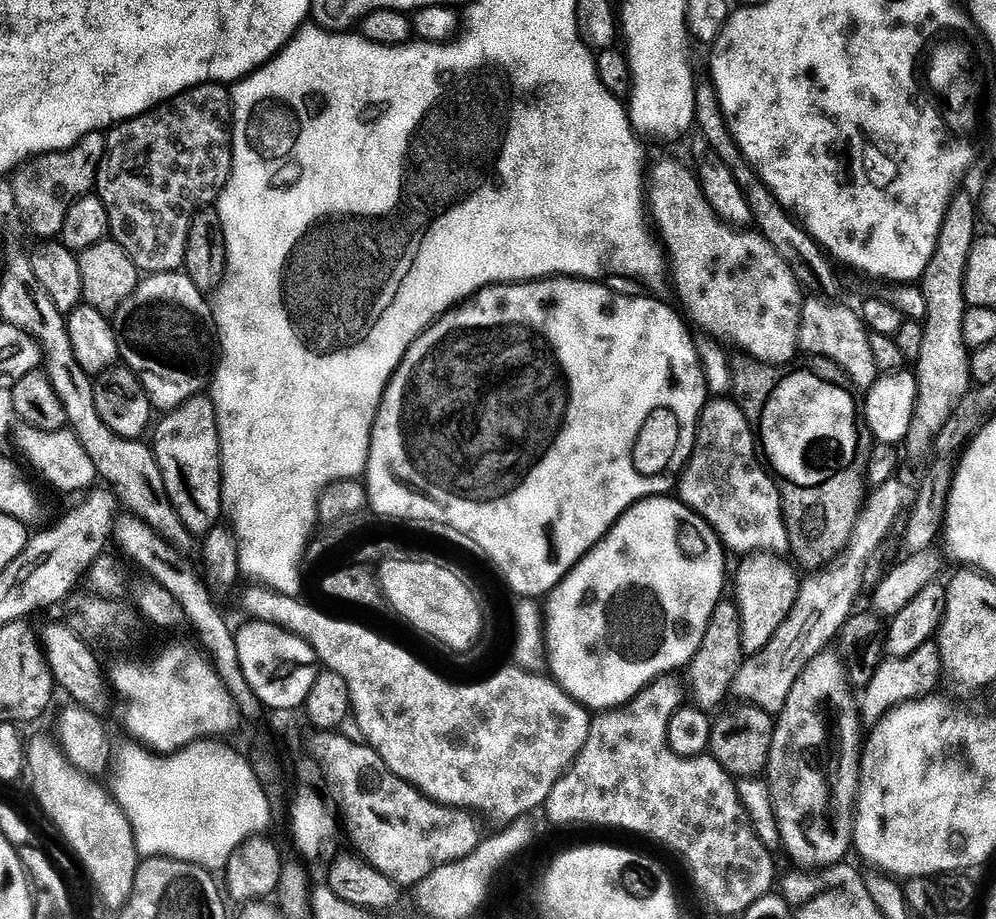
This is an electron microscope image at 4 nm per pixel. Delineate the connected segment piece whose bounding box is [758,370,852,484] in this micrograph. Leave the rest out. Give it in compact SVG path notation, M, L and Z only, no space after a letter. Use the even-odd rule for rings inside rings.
M809 370L781 375L777 388L765 404L758 427L759 447L777 477L788 476L798 484L816 484L821 480L820 474L806 465L808 445L834 436L832 424L848 424L852 420L850 411L834 410L831 388L830 382L816 378Z

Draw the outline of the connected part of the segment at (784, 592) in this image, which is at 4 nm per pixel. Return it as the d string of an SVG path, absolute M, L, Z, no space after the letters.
M748 558L736 572L736 598L734 605L739 613L740 651L745 657L761 652L772 641L774 634L790 614L796 595L799 593L801 577L792 570L780 568L772 560Z

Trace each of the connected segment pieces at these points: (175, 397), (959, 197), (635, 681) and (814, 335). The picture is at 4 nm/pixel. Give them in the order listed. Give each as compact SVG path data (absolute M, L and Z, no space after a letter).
M183 271L145 275L130 298L126 298L126 302L122 302L122 306L111 313L110 323L114 330L114 342L118 342L120 360L140 377L140 384L148 391L153 409L177 408L191 396L199 396L209 387L214 356L208 353L208 344L200 336L206 335L208 328L210 332L213 327L214 308L209 297L200 292L198 286Z
M963 190L953 193L944 215L935 253L920 279L927 314L923 323L922 351L914 362L914 371L918 386L916 413L917 419L922 422L948 420L953 406L969 393L972 386L969 370L971 357L964 345L961 322L964 309L968 306L964 300L964 274L972 244L976 239L976 216L978 220L978 208L977 205L975 208L971 196Z
M651 496L649 500L640 500L632 508L628 508L616 519L616 524L608 533L590 549L575 566L564 575L564 579L548 593L542 608L542 633L546 649L546 664L552 667L551 679L555 680L572 699L577 700L589 710L607 710L621 708L630 702L650 684L667 677L667 672L675 668L687 669L702 638L706 634L706 626L714 614L714 610L722 603L720 596L724 592L724 556L725 549L710 531L707 524L691 512L679 499L667 496Z
M808 298L800 305L800 342L799 347L807 351L809 357L821 355L837 363L852 379L853 389L867 390L882 375L874 354L870 351L869 331L864 326L861 313L844 304L832 306L828 298Z

